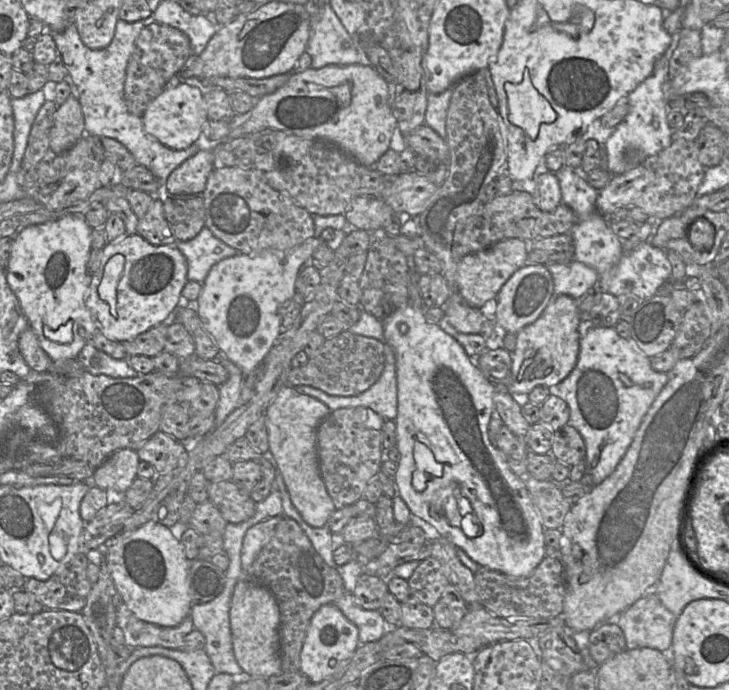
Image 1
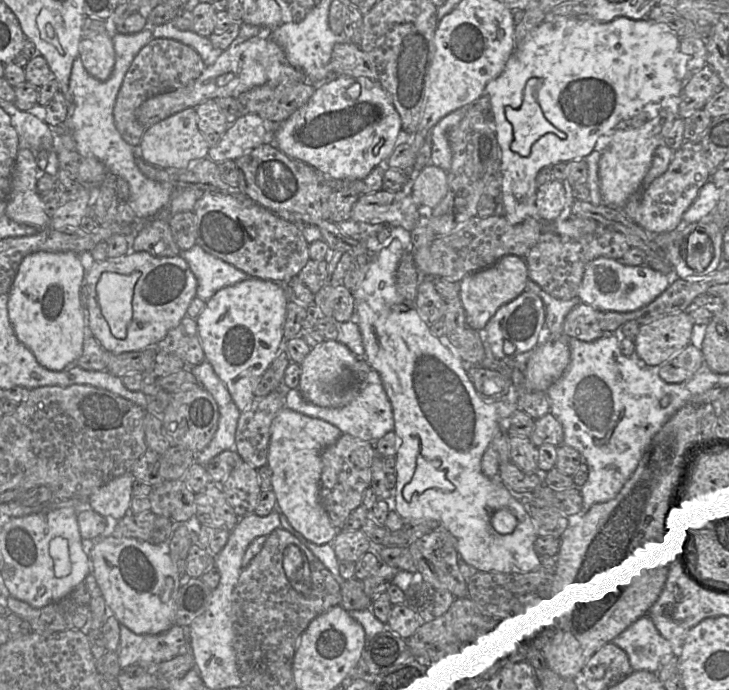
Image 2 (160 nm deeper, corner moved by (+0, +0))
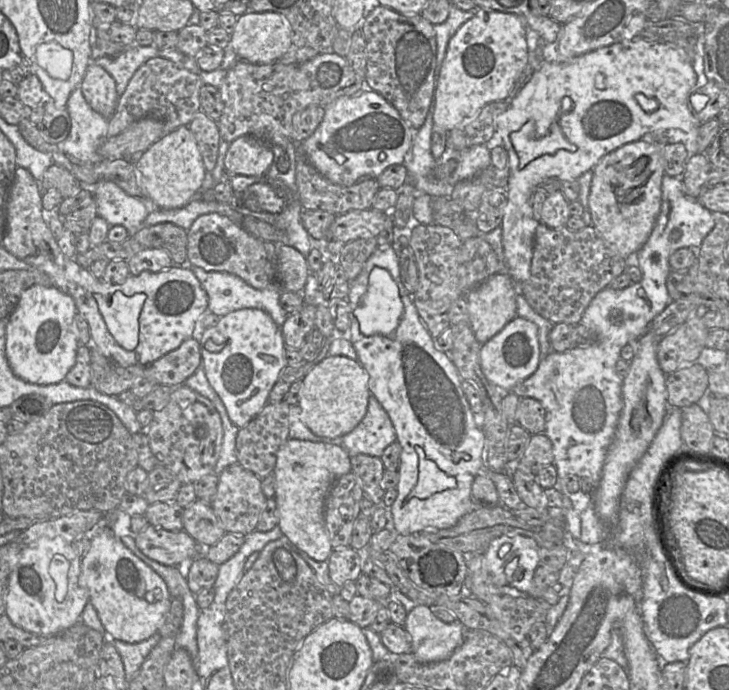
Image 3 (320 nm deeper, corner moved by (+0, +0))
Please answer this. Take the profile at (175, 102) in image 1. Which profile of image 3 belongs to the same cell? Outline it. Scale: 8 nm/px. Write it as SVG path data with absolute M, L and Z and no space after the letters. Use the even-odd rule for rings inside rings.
M180 126L164 135L146 151L136 163L136 179L144 197L150 199L157 208L177 209L186 206L197 193L200 193L204 178L207 174L197 143L189 126Z

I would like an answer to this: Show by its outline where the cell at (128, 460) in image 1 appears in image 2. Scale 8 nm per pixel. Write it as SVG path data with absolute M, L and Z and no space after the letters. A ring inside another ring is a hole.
M132 472L114 478L90 496L89 507L107 520L120 520L131 510L133 483Z

